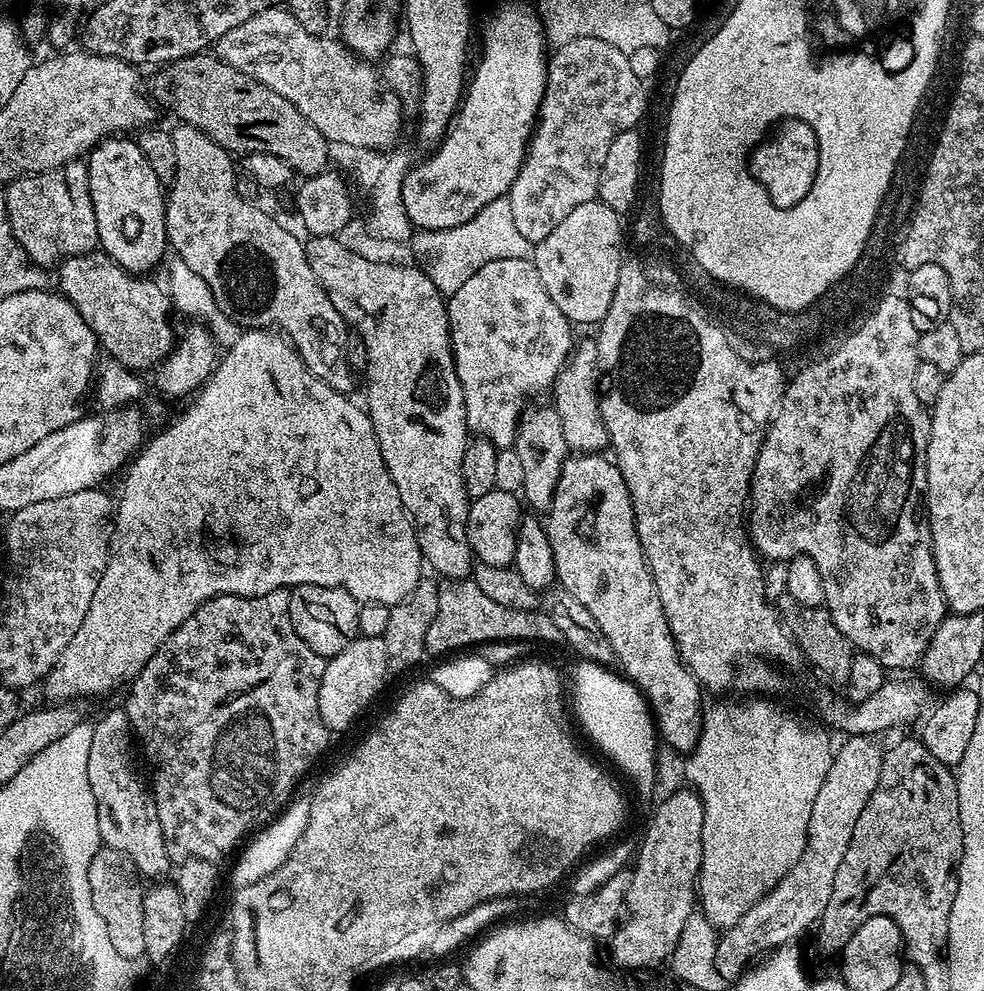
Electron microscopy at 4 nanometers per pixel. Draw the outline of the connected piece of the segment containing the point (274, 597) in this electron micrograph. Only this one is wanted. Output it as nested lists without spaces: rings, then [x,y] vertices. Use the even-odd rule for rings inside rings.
[[[279,588],[261,596],[216,596],[213,600],[204,601],[198,606],[196,612],[190,614],[168,635],[166,642],[158,646],[150,662],[146,662],[146,666],[142,666],[139,674],[127,685],[128,697],[122,704],[122,711],[128,716],[128,725],[131,726],[139,747],[140,744],[144,747],[144,752],[152,763],[150,791],[156,798],[156,809],[158,818],[162,822],[162,834],[166,842],[168,858],[173,865],[183,864],[190,856],[220,862],[223,856],[230,855],[232,851],[235,853],[241,847],[245,837],[257,825],[268,824],[284,811],[293,795],[292,787],[295,786],[296,779],[323,754],[324,747],[330,739],[328,728],[322,722],[318,710],[318,686],[322,682],[325,663],[325,657],[310,650],[310,646],[306,646],[306,642],[298,638],[290,622],[288,592]]]

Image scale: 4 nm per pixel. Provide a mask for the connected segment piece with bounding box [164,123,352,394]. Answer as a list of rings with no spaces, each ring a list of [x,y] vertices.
[[[181,123],[176,127],[180,128],[173,127],[171,134],[174,138],[174,154],[178,154],[178,166],[167,189],[164,206],[164,221],[171,251],[205,280],[221,311],[244,326],[255,326],[265,330],[275,326],[292,341],[296,352],[304,359],[304,365],[319,380],[326,382],[334,390],[351,393],[352,368],[348,365],[350,329],[344,323],[342,314],[338,314],[334,302],[330,302],[320,279],[314,274],[304,252],[301,237],[287,232],[274,217],[267,216],[259,208],[259,203],[242,198],[242,194],[238,194],[238,168],[236,172],[235,166],[232,165],[233,157],[228,149],[211,140],[195,124]]]

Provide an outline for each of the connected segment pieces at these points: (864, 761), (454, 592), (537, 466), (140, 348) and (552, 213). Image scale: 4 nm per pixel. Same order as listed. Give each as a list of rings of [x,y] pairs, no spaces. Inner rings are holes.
[[[852,734],[845,740],[848,741],[841,748],[839,745],[835,749],[830,770],[814,798],[808,837],[798,862],[769,888],[766,895],[758,898],[754,906],[742,914],[742,918],[738,918],[735,926],[723,929],[717,939],[716,959],[725,969],[743,969],[763,957],[766,950],[799,941],[799,936],[808,927],[809,931],[826,910],[826,902],[830,902],[830,890],[834,890],[838,865],[842,863],[854,834],[854,822],[858,822],[858,814],[862,814],[866,802],[870,802],[870,794],[874,794],[880,785],[885,754],[885,749],[880,748],[876,741],[879,739],[871,735]]]
[[[465,578],[462,580],[450,580],[439,585],[440,593],[438,594],[438,612],[434,614],[434,622],[430,622],[430,630],[426,630],[426,642],[424,643],[425,653],[438,656],[436,658],[443,657],[445,654],[443,652],[448,652],[451,648],[462,648],[458,650],[468,650],[472,647],[471,644],[488,644],[491,640],[545,640],[546,643],[552,644],[555,640],[559,641],[561,639],[560,631],[558,626],[554,626],[554,622],[548,617],[547,611],[537,610],[531,612],[530,610],[510,610],[510,606],[498,606],[498,602],[493,602],[491,598],[486,598],[486,594],[482,594],[482,590],[478,590],[476,581],[471,578]]]
[[[525,407],[520,413],[520,423],[516,426],[516,442],[518,462],[522,462],[522,500],[537,513],[547,513],[552,505],[552,498],[560,481],[560,470],[570,450],[562,438],[562,422],[558,418],[555,407]]]
[[[103,250],[83,252],[77,256],[67,256],[58,265],[60,271],[59,291],[68,297],[82,314],[88,325],[92,327],[97,341],[105,353],[109,352],[117,363],[125,368],[141,370],[140,368],[155,369],[157,365],[168,359],[173,347],[172,324],[168,319],[174,315],[174,307],[169,294],[163,287],[159,288],[152,278],[137,278],[128,272],[118,262],[114,262]]]
[[[579,36],[567,40],[555,51],[548,62],[548,85],[544,87],[544,100],[540,104],[532,139],[528,142],[528,152],[507,194],[514,225],[532,246],[541,244],[546,234],[554,231],[554,226],[558,226],[570,210],[582,206],[582,202],[597,199],[602,162],[606,162],[610,142],[614,142],[618,133],[636,128],[648,108],[645,81],[633,73],[629,53],[618,50],[618,46],[602,42],[602,38]]]

